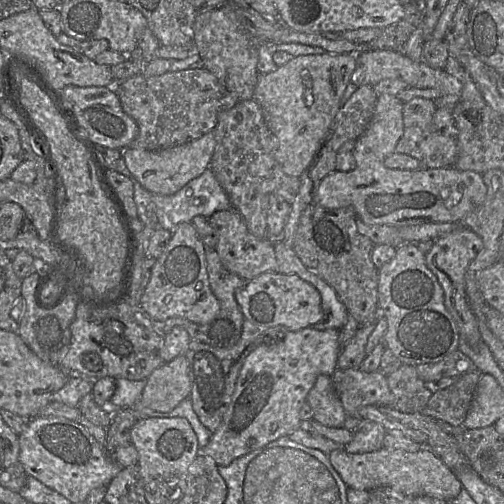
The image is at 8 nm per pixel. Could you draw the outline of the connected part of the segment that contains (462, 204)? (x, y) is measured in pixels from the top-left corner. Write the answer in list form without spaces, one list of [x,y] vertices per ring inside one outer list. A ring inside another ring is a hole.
[[[382,94],[378,96],[374,116],[368,125],[366,131],[360,136],[355,142],[354,157],[356,160],[356,167],[348,172],[334,171],[325,176],[314,196],[313,202],[327,209],[337,209],[343,207],[352,207],[357,216],[367,224],[377,225],[390,225],[390,226],[409,226],[423,223],[461,223],[461,221],[472,211],[477,209],[485,200],[487,194],[487,187],[483,181],[483,175],[474,171],[461,171],[455,167],[444,167],[444,168],[420,168],[416,170],[401,170],[401,169],[390,169],[384,165],[384,160],[395,153],[396,146],[399,140],[402,138],[404,133],[404,120],[403,120],[403,105],[404,103],[394,95]]]

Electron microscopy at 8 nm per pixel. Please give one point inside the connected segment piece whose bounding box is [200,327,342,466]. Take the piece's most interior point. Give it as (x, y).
(273, 384)

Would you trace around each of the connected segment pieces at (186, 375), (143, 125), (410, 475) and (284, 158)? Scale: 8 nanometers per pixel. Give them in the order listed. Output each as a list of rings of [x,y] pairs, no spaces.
[[[185,355],[177,356],[170,362],[165,362],[156,368],[147,378],[142,391],[141,406],[157,412],[170,412],[181,401],[189,398],[192,389],[191,370]]]
[[[207,69],[167,72],[160,76],[139,73],[113,86],[123,111],[138,126],[138,134],[129,148],[165,150],[191,142],[212,131],[218,114],[233,108],[238,98]]]
[[[342,447],[330,452],[329,460],[348,488],[356,490],[371,490],[377,487],[388,486],[406,495],[427,495],[448,501],[457,497],[463,487],[455,473],[428,447],[422,447],[415,452],[382,447],[374,452],[356,454],[348,453]]]
[[[325,52],[324,54],[294,57],[286,64],[278,66],[273,72],[259,74],[253,99],[260,106],[265,123],[276,138],[274,159],[286,175],[300,177],[315,159],[331,131],[334,119],[340,109],[341,98],[351,82],[351,75],[355,68],[356,55]]]

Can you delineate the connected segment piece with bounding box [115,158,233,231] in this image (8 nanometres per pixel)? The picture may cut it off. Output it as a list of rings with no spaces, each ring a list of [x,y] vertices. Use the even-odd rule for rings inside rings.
[[[120,158],[117,161],[115,171],[128,177],[132,181],[134,189],[133,197],[137,208],[138,218],[145,226],[153,229],[173,231],[178,224],[182,222],[191,222],[195,216],[201,215],[209,219],[209,217],[217,211],[233,208],[228,195],[217,181],[210,167],[206,168],[199,177],[189,181],[183,188],[172,195],[157,195],[144,189],[128,170],[123,158]],[[149,202],[152,202],[155,205],[155,217],[149,217],[146,214],[146,207]]]

